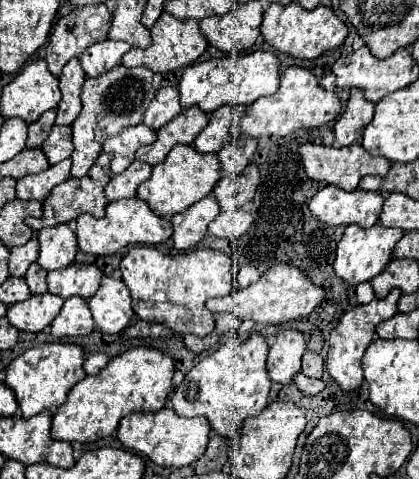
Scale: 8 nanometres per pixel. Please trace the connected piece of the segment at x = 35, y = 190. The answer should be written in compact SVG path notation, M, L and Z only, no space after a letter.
M64 159L56 165L50 165L42 173L22 177L16 183L16 199L20 199L20 201L30 201L30 199L44 201L48 197L48 193L52 191L52 187L56 187L58 183L62 183L70 177L70 165L72 165L72 159Z

